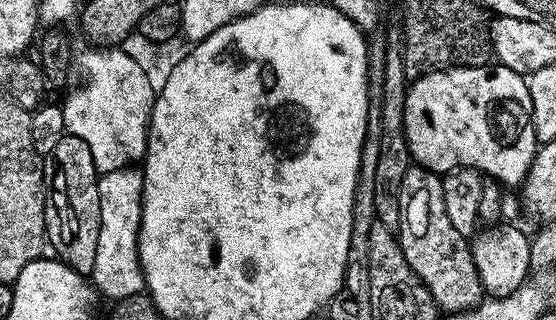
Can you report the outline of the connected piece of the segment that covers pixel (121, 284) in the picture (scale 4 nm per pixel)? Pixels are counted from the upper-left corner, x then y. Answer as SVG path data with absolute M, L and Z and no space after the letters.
M137 166L102 172L97 177L99 246L95 246L91 283L109 302L139 296L145 292L145 275L137 257L137 231L141 225L141 191L144 181L144 171Z

